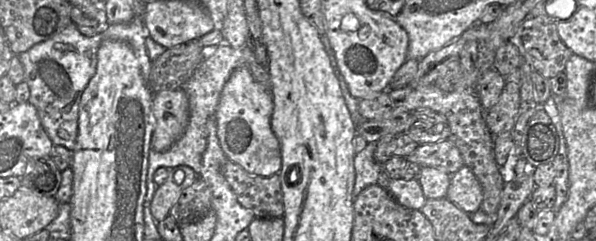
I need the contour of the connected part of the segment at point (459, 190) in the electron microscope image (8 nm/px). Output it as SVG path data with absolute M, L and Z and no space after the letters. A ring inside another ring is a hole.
M463 166L451 175L446 198L467 214L472 214L481 208L483 191L474 173Z

